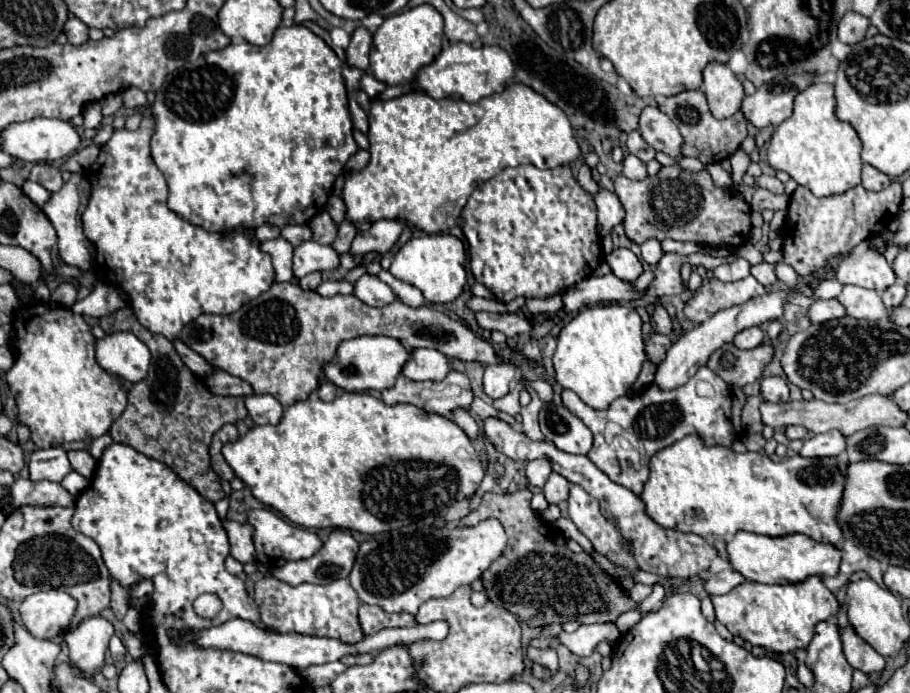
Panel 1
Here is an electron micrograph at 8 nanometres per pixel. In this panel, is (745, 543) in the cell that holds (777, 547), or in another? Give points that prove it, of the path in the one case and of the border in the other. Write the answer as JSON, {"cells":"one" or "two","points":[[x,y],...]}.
{"cells":"one","points":[[761,545]]}

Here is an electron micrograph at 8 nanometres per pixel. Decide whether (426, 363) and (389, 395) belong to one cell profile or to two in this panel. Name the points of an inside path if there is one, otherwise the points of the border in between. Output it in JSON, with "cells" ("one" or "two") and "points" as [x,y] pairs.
{"cells":"two","points":[[401,375],[417,381],[440,381],[445,378],[445,375],[451,369]]}

